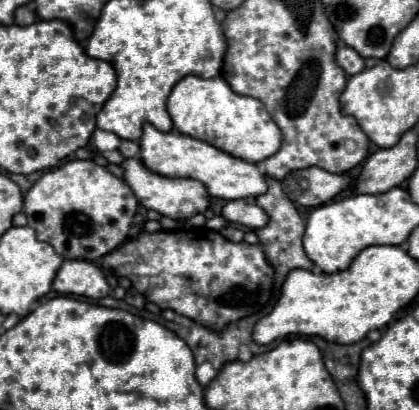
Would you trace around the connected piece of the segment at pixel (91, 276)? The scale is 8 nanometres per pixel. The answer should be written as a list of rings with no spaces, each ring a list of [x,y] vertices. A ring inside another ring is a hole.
[[[64,260],[54,278],[52,288],[60,294],[86,296],[92,300],[110,294],[110,286],[104,278],[104,272],[96,264],[86,260]]]

